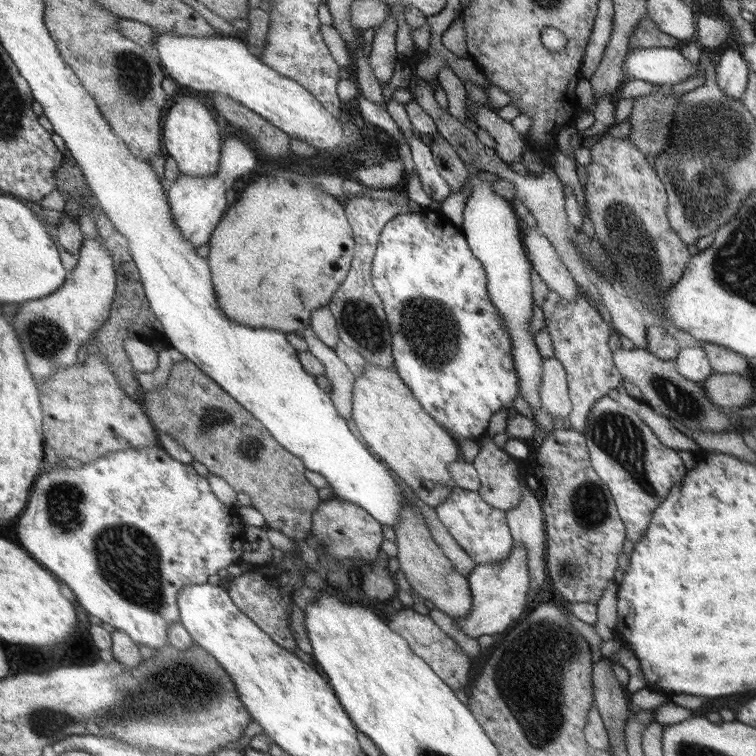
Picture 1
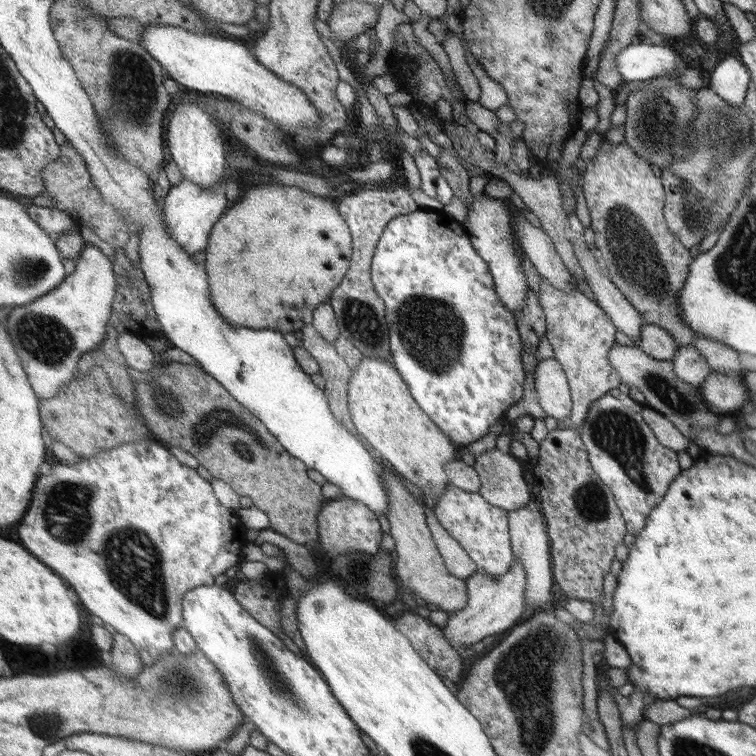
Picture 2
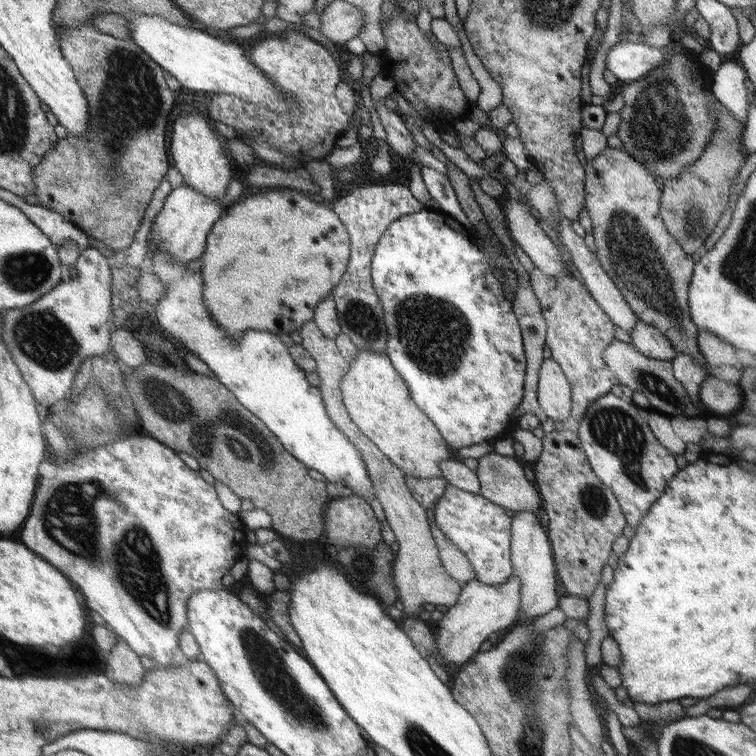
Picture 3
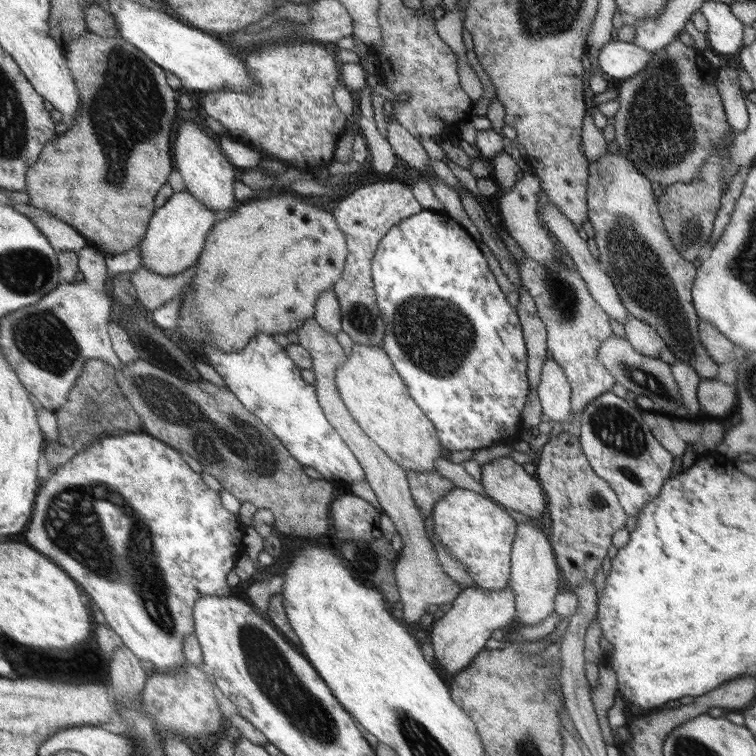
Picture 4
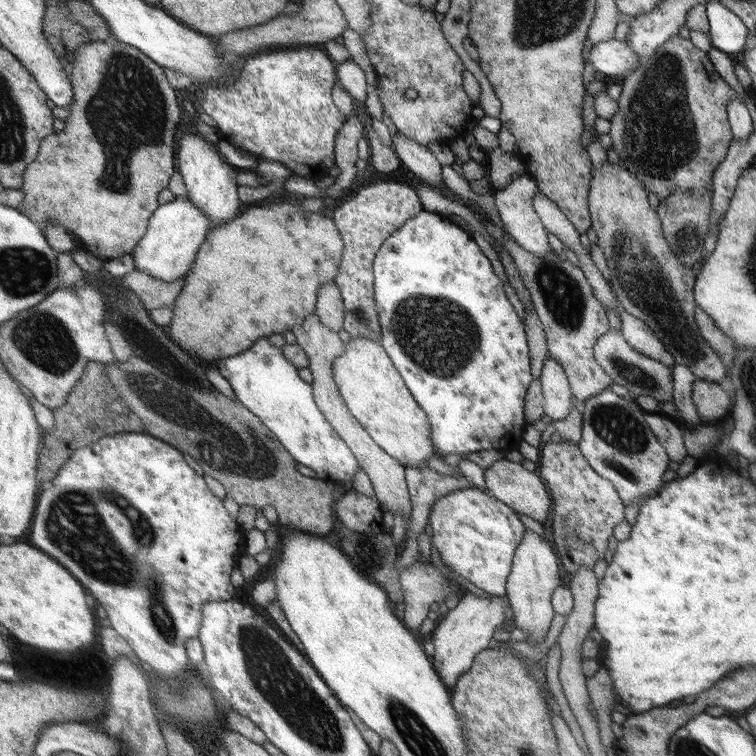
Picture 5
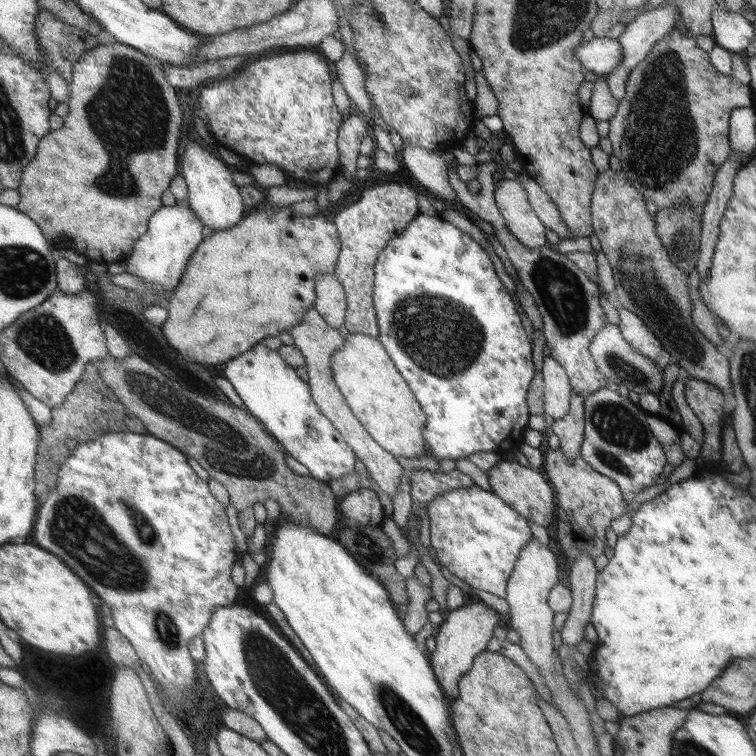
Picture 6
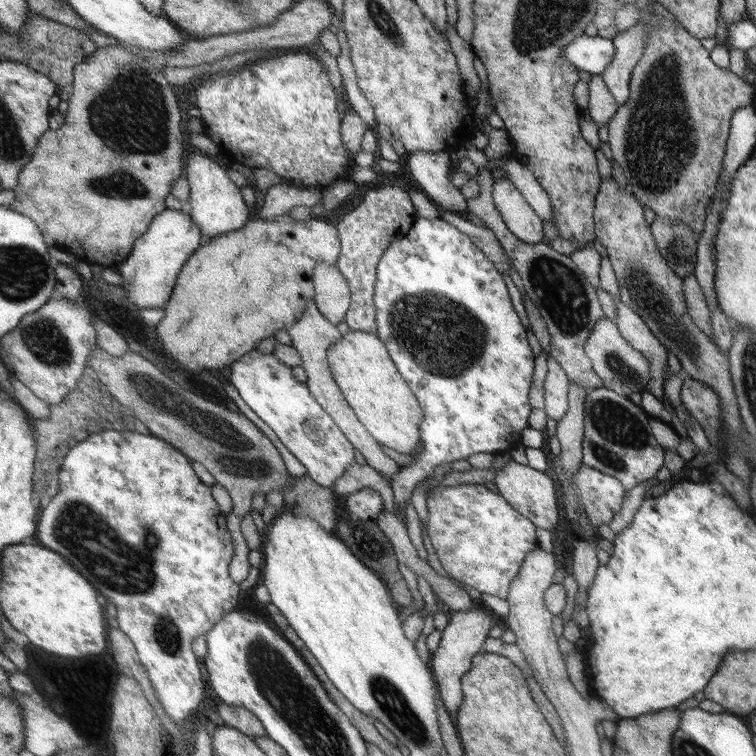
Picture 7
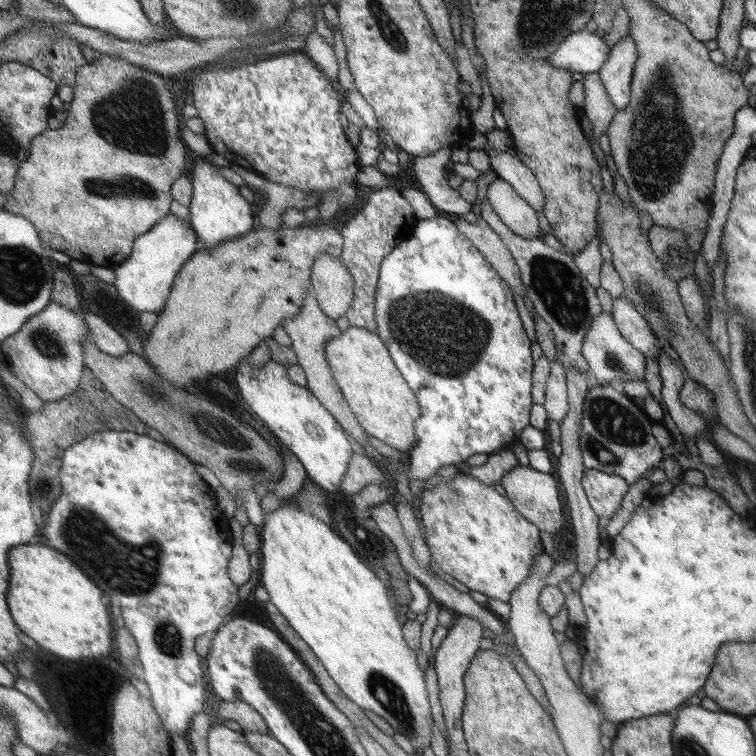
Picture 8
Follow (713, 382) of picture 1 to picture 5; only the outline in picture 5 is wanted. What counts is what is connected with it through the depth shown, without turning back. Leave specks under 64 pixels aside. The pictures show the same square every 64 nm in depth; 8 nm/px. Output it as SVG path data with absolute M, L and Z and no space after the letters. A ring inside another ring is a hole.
M695 380L691 398L702 424L710 427L715 426L715 420L725 416L731 409L729 395L719 385L709 381Z

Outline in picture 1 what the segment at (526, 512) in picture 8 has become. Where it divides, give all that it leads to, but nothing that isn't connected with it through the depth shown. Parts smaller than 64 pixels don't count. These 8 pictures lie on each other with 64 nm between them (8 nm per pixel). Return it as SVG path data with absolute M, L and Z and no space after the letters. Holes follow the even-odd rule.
M491 437L481 439L480 449L472 461L480 480L476 492L488 505L506 512L519 502L521 496L517 467L513 457L497 447Z

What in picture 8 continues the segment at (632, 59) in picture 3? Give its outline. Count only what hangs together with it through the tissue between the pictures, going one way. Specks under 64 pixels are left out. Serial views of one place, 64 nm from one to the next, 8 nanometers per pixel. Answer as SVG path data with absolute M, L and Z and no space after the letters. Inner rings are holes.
M582 29L570 34L551 54L547 54L547 61L555 68L587 74L599 72L609 55L610 47L602 38Z

